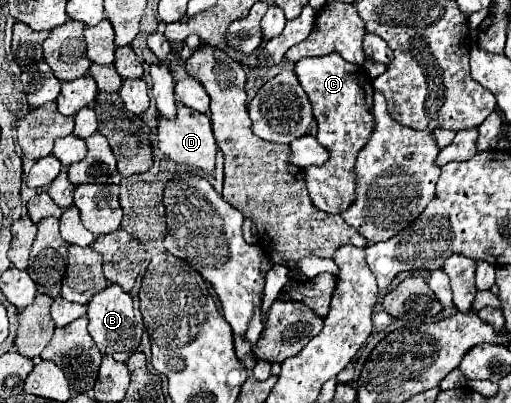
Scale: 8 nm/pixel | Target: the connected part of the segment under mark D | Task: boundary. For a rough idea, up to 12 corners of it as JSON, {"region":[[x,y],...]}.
{"region":[[178,102],[160,118],[158,148],[194,174],[212,174],[212,122]]}

